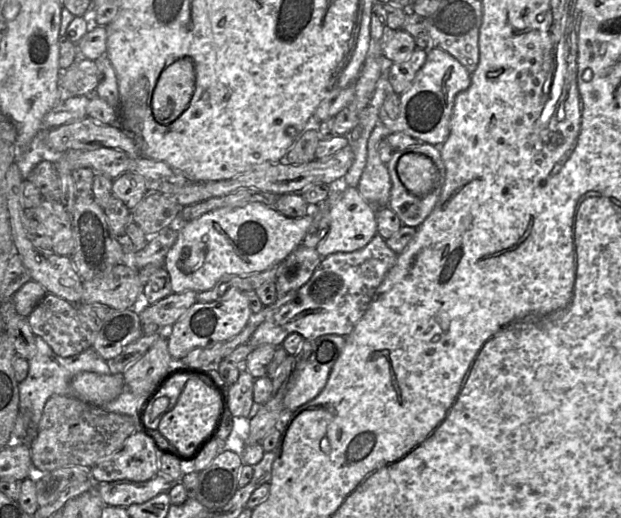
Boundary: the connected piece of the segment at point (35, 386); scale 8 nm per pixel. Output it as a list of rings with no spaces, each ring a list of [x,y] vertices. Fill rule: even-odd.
[[[35,337],[36,354],[28,360],[28,375],[19,383],[19,409],[27,412],[31,424],[37,424],[42,416],[45,404],[53,395],[71,395],[71,380],[79,373],[93,372],[111,374],[108,362],[102,359],[92,348],[88,348],[72,357],[61,357],[54,353],[51,347],[41,338]]]

